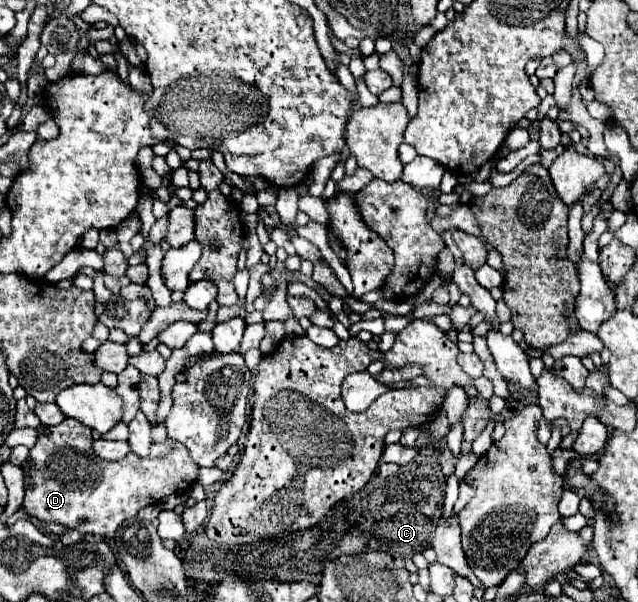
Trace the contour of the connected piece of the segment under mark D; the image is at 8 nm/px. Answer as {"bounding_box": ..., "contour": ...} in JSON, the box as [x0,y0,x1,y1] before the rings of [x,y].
{"bounding_box":[22,418,198,538],"contour":[[[66,418],[62,424],[48,428],[46,434],[40,434],[38,442],[30,448],[30,454],[28,454],[30,482],[28,484],[24,482],[22,508],[28,516],[38,518],[42,522],[62,524],[80,534],[112,538],[116,528],[124,520],[134,518],[144,506],[156,504],[158,500],[162,500],[168,494],[182,492],[182,490],[190,488],[192,482],[196,480],[198,466],[192,462],[186,446],[182,446],[180,442],[174,442],[172,438],[166,438],[164,442],[158,442],[158,444],[162,444],[162,446],[152,446],[152,452],[146,458],[138,458],[138,454],[128,452],[126,458],[122,458],[118,462],[102,462],[102,458],[98,458],[92,450],[92,430],[82,426],[74,418]]]}

